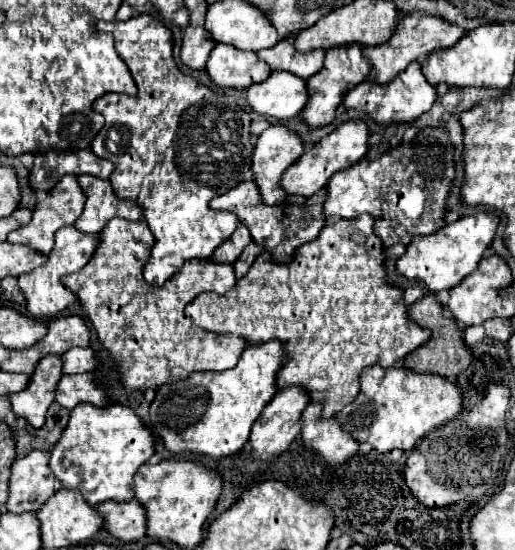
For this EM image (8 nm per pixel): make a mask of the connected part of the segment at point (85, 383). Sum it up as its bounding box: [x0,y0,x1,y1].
[55,374,105,408]

